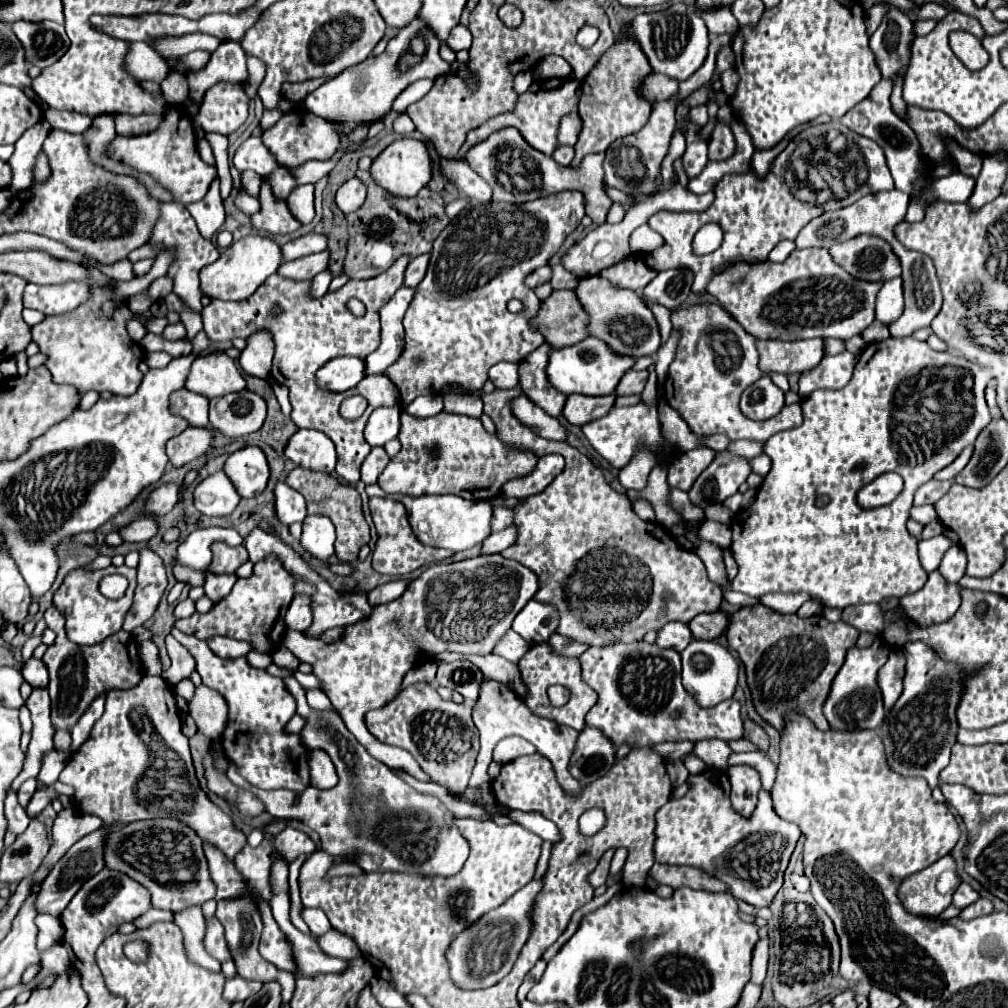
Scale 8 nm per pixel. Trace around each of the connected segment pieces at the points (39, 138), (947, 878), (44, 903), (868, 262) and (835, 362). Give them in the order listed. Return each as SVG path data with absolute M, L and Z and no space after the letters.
M41 119L39 123L35 123L35 127L29 127L15 143L15 153L9 159L9 165L13 169L13 183L9 191L19 193L31 185L31 169L49 131L51 131L49 123Z
M945 855L923 871L905 877L899 885L899 901L911 915L939 917L951 905L951 897L961 879L955 873L955 861Z
M97 829L89 835L85 835L83 839L79 839L59 861L57 865L49 871L49 875L45 877L45 881L41 883L39 895L35 899L35 909L37 913L47 913L53 917L59 917L63 913L63 909L67 907L67 903L73 899L73 895L79 891L79 887L91 879L95 873L99 873L105 865L103 865L103 837L105 837L107 829Z
M859 235L829 249L833 261L863 281L887 281L901 275L901 265L891 247L875 235Z
M843 351L835 357L825 357L819 367L801 373L799 379L799 397L805 399L817 389L841 389L849 383L853 369L857 363L857 355Z

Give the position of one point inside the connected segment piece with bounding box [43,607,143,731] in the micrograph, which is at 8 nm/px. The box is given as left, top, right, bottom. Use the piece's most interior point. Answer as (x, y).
(77, 675)

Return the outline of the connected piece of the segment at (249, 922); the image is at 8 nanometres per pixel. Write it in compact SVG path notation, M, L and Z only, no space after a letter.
M221 899L217 903L215 915L221 921L221 925L225 927L227 943L229 943L231 951L235 953L233 961L237 965L237 973L243 979L253 979L253 981L278 981L282 985L282 1002L289 1003L293 989L295 989L296 977L287 971L279 971L269 961L259 957L257 945L259 945L259 937L263 931L263 917L259 917L259 913L255 911L255 903L251 903L251 899Z

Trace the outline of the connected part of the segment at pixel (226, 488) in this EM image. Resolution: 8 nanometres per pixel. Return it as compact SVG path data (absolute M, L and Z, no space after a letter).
M223 471L209 475L193 491L195 509L207 517L229 515L237 507L239 499L241 497L237 495L233 483L227 479L227 475Z

